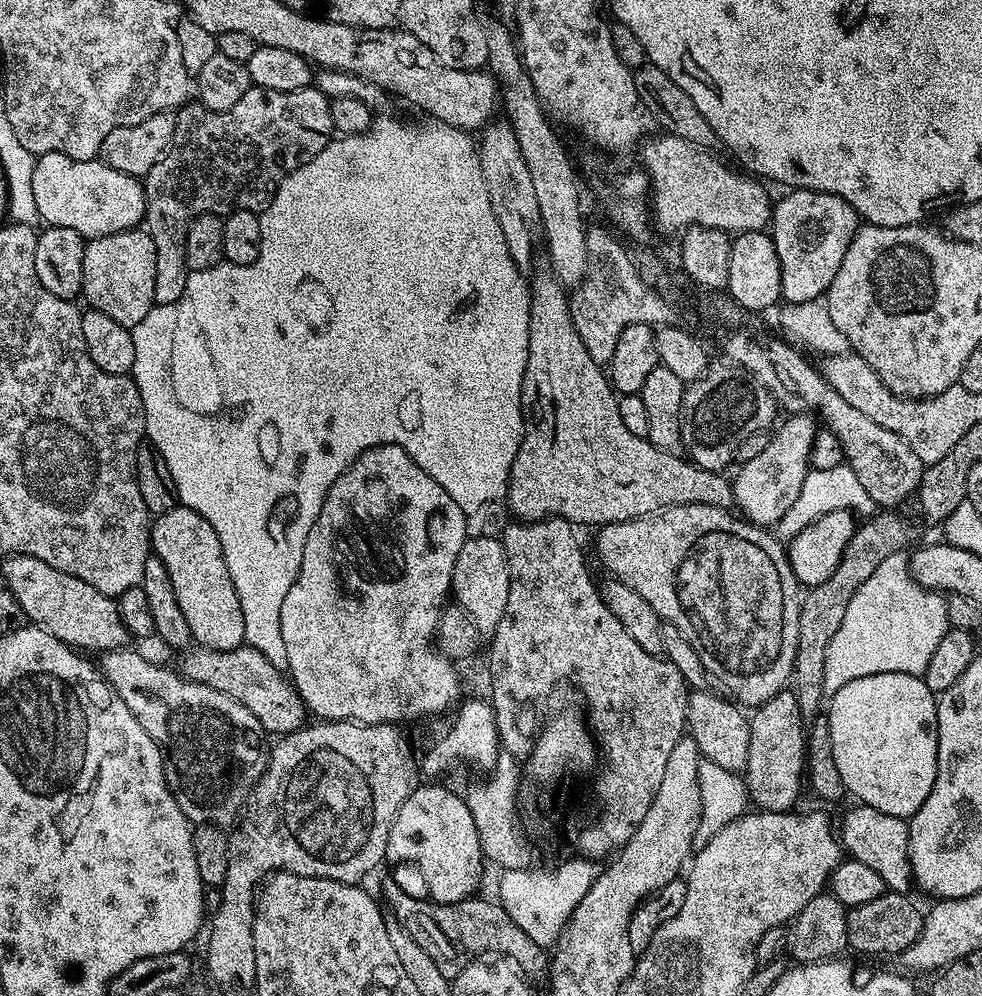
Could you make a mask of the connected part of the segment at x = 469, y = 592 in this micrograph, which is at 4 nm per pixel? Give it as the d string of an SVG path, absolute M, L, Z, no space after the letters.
M469 535L462 550L458 550L458 562L454 562L451 595L455 603L468 609L481 637L491 638L502 622L502 610L506 610L506 598L510 598L510 570L504 553L504 545L492 536Z

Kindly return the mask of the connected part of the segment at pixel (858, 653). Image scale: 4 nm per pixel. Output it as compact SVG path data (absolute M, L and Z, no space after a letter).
M896 552L850 598L850 606L846 606L846 618L838 626L838 632L830 638L826 650L826 674L824 675L824 694L831 698L846 686L846 682L854 682L854 678L866 678L870 674L886 674L901 672L911 676L923 677L926 666L930 666L930 657L938 650L938 642L949 630L946 599L941 593L924 588L912 577L910 560L904 552Z

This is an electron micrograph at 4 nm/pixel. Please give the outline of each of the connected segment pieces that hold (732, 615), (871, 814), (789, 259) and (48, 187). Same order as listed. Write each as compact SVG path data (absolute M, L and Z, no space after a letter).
M676 504L673 508L663 509L659 514L603 525L597 531L600 533L596 536L596 552L600 555L601 562L612 571L609 573L615 579L626 582L626 586L638 590L638 594L642 594L642 598L646 598L646 602L650 602L650 606L654 606L654 610L663 623L673 624L678 626L678 630L682 630L688 644L694 646L702 666L708 672L711 683L717 684L715 687L725 697L745 709L755 710L760 705L770 702L770 698L774 698L774 694L785 691L792 680L792 667L798 646L798 614L800 613L802 588L796 582L796 575L792 573L792 567L788 565L785 545L767 527L757 526L739 515L731 516L732 514L729 509L715 508L709 504Z
M857 803L855 807L838 824L843 851L851 859L873 868L881 876L887 891L911 893L914 881L912 863L908 857L908 820L894 814L882 814L882 810L874 810L868 804Z
M798 188L784 195L788 196L775 201L770 225L782 272L780 295L789 304L821 299L830 282L834 282L834 274L838 274L838 266L842 266L842 258L846 258L846 250L862 221L850 202L829 192Z
M51 152L45 156L37 159L34 166L34 203L38 205L38 214L40 220L45 225L57 228L58 226L66 226L66 230L78 230L78 234L85 238L95 238L98 236L105 236L106 234L114 234L115 232L121 232L127 228L135 228L143 221L144 218L144 186L143 183L137 177L130 174L122 174L122 170L114 170L103 160L97 158L95 160L75 160L70 158L66 154L58 154L57 152Z

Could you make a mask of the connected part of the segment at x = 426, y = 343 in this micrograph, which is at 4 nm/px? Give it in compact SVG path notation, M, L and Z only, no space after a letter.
M384 116L381 120L380 117L373 119L372 125L362 134L334 138L319 154L310 158L310 162L298 166L298 170L289 172L280 181L278 190L267 208L259 213L262 226L262 250L257 263L238 266L221 262L206 270L189 271L188 281L185 282L184 289L180 291L178 302L156 304L150 310L150 314L146 314L146 318L142 318L142 322L138 322L138 326L131 328L134 338L134 366L130 375L135 380L142 398L144 434L147 443L153 444L158 450L158 454L162 454L162 459L166 462L171 476L174 477L177 501L183 507L202 514L202 518L206 518L206 522L210 522L210 526L214 526L214 534L218 534L218 542L222 542L226 570L230 570L230 582L234 582L234 590L238 594L238 602L242 606L242 622L246 622L244 644L258 650L271 664L277 666L286 665L286 645L282 642L282 601L285 600L286 593L290 591L290 586L294 586L294 582L298 578L298 570L302 566L302 554L306 550L306 538L310 534L310 526L314 526L314 522L322 510L322 502L326 502L326 494L330 490L330 486L334 486L334 482L338 482L338 478L361 454L379 444L402 446L402 450L406 450L406 454L410 454L410 458L414 458L414 462L418 466L422 466L422 470L426 470L426 474L430 474L430 478L434 478L434 482L438 482L438 486L442 486L446 490L446 494L450 494L450 498L454 498L454 502L458 502L458 506L464 513L473 514L472 512L478 511L479 508L484 508L487 504L494 503L495 500L503 501L507 497L510 470L514 466L514 458L518 454L517 444L520 444L524 437L524 415L520 399L522 398L522 378L526 374L526 358L530 346L530 302L532 301L530 284L525 273L518 270L514 258L510 258L506 238L502 238L502 226L498 226L498 218L494 218L494 206L490 206L490 194L486 194L486 178L482 178L477 141L473 137L471 140L468 137L471 135L463 128L455 128L431 118L425 119L425 121L425 124L403 124L400 120L391 120L390 117Z

